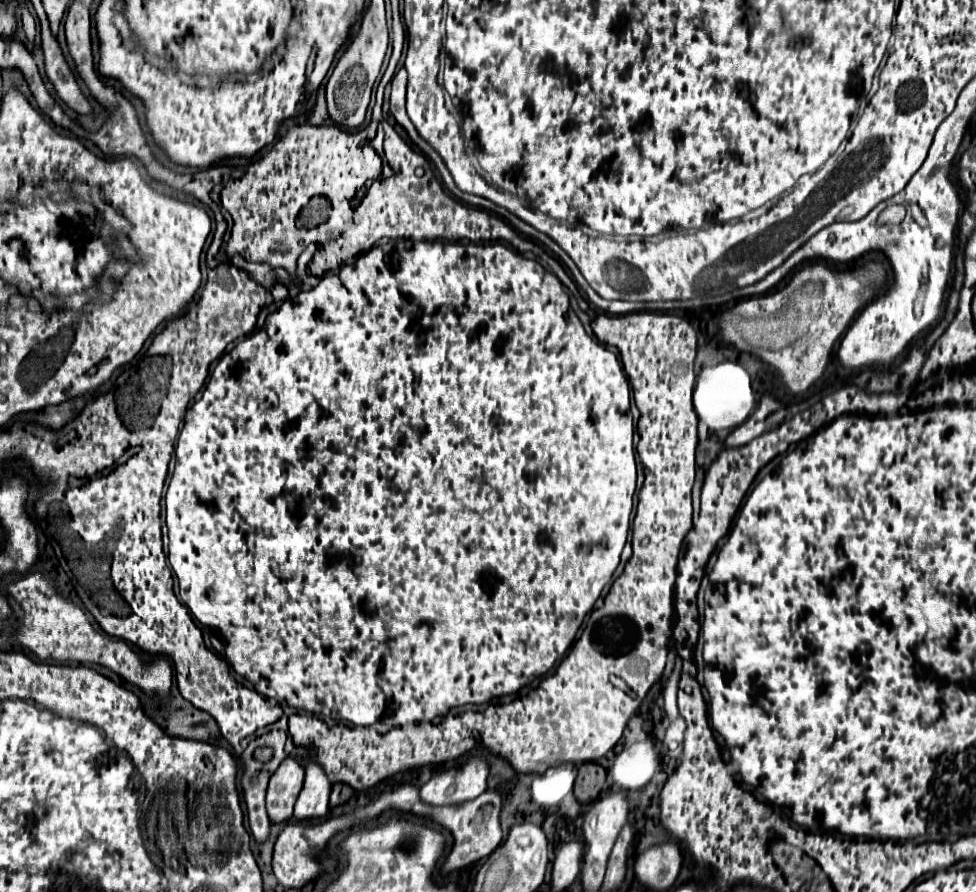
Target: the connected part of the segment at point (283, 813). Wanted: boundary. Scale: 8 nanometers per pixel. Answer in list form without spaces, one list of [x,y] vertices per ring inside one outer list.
[[[286,757],[276,773],[270,777],[268,795],[266,795],[266,809],[272,823],[284,823],[292,819],[292,807],[304,783],[304,769],[302,765]]]

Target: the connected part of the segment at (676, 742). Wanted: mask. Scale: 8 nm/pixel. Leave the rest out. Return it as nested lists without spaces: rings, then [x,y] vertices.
[[[678,717],[676,721],[670,723],[670,727],[666,729],[666,737],[664,737],[664,743],[668,747],[668,755],[678,759],[682,755],[682,743],[684,743],[684,729],[686,729],[686,723],[682,717]]]

